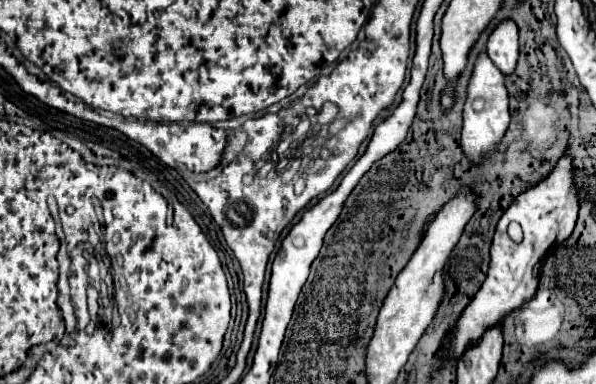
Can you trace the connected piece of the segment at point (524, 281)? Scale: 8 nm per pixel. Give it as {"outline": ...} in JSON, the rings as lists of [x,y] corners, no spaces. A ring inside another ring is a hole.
{"outline":[[[563,153],[557,165],[553,167],[553,171],[531,189],[519,193],[515,201],[509,205],[509,209],[501,215],[491,245],[491,263],[489,263],[487,279],[481,285],[475,301],[467,305],[467,313],[463,313],[463,317],[459,319],[455,333],[447,337],[443,355],[449,355],[453,359],[461,357],[463,349],[467,349],[471,341],[477,341],[483,335],[483,331],[487,331],[487,327],[499,323],[507,313],[521,307],[525,301],[529,301],[535,295],[543,257],[551,249],[551,245],[565,241],[571,235],[577,221],[577,211],[579,211],[579,197],[573,183],[573,159],[569,153]],[[509,221],[517,221],[521,225],[523,229],[521,243],[515,243],[507,235]]]}

